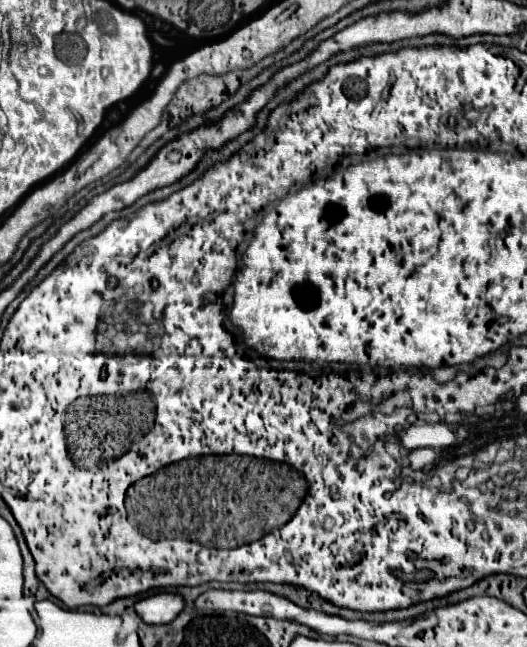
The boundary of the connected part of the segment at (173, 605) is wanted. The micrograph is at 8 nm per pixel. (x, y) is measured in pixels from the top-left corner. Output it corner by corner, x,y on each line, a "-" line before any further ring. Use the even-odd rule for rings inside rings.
160,592
138,600
134,608
146,624
168,624
186,608
186,600
180,594

